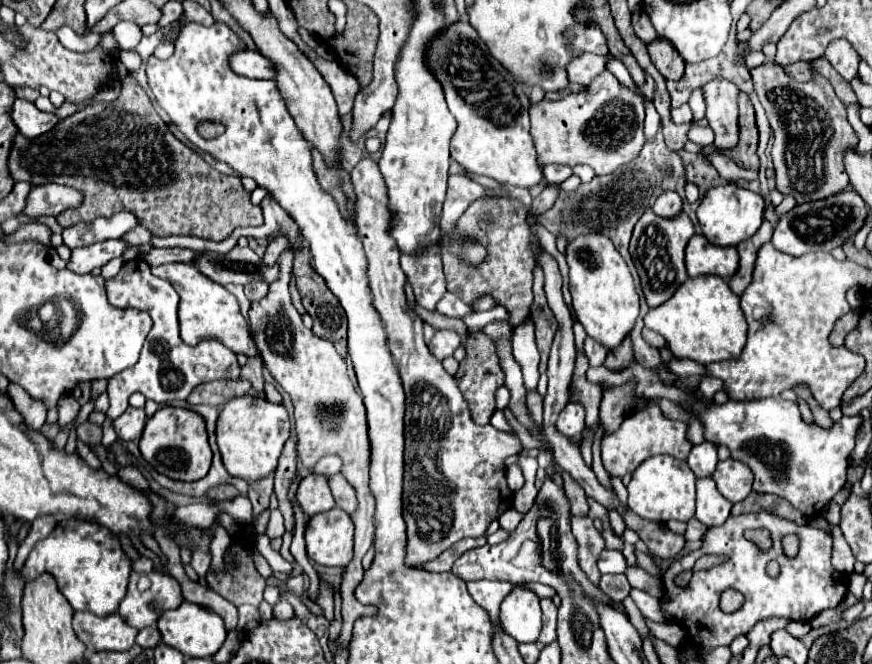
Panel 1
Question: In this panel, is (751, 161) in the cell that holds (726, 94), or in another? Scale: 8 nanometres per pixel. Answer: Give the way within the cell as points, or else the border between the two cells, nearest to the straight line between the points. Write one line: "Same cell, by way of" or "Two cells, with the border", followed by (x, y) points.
Two cells, with the border (713, 144), (718, 149), (734, 148), (738, 144), (739, 90)

